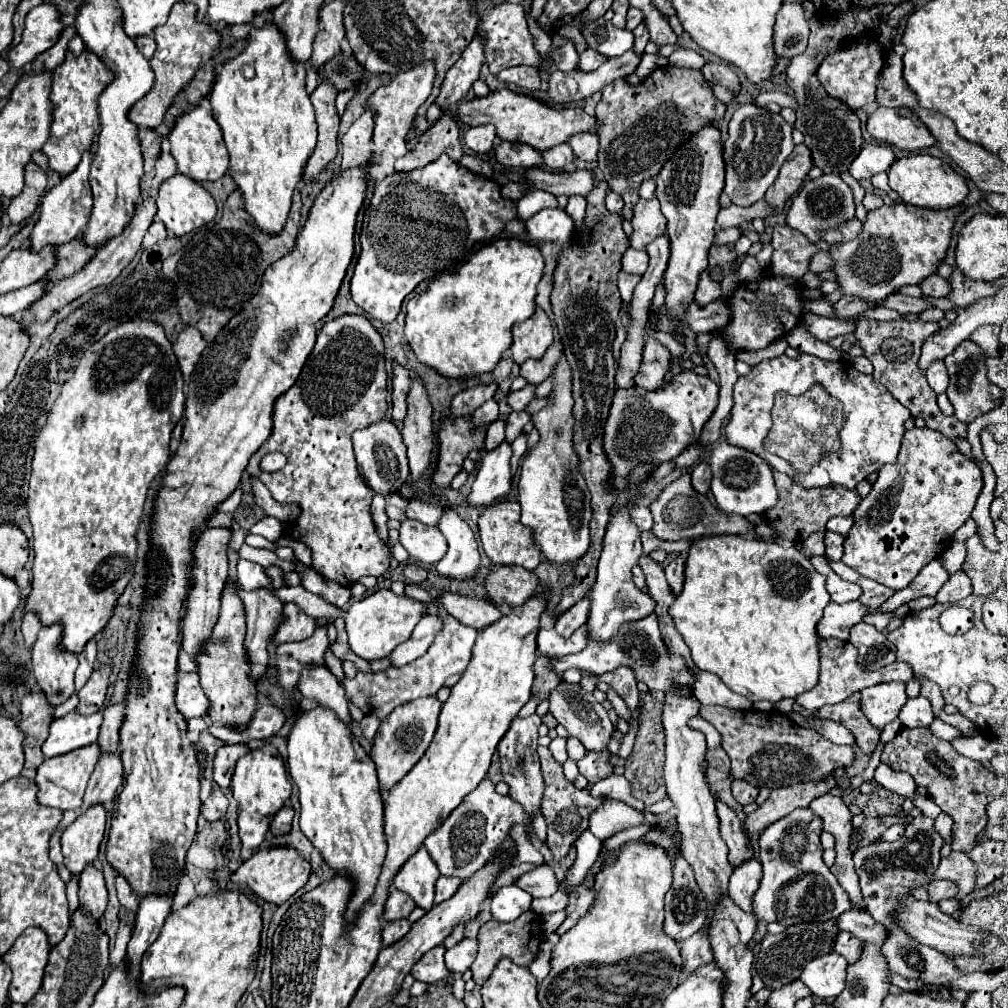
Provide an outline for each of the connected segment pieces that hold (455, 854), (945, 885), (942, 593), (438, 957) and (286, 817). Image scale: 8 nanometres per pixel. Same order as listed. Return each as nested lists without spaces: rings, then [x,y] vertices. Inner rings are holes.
[[[485,777],[477,789],[473,789],[459,807],[435,829],[427,839],[425,847],[437,863],[441,875],[451,875],[459,879],[469,879],[477,869],[481,869],[495,847],[509,839],[509,831],[513,825],[527,825],[529,817],[523,813],[523,807],[517,801],[511,801],[509,795],[499,795],[495,791],[495,783]]]
[[[933,881],[927,887],[927,891],[929,891],[929,897],[931,897],[933,903],[939,903],[941,899],[951,899],[959,893],[959,889],[953,881]]]
[[[957,571],[955,575],[949,577],[949,581],[939,589],[939,593],[935,595],[935,599],[939,603],[955,603],[955,601],[961,601],[965,597],[969,597],[973,593],[971,589],[971,579],[963,573],[963,571]]]
[[[437,945],[435,949],[431,949],[429,953],[425,953],[411,969],[411,975],[417,979],[417,981],[425,981],[425,983],[435,983],[435,981],[441,981],[443,977],[449,977],[451,973],[447,971],[445,967],[445,961],[443,961],[443,955],[445,955],[445,947],[443,945]]]
[[[283,807],[271,821],[271,833],[273,835],[285,835],[291,831],[291,819],[293,819],[293,807]]]

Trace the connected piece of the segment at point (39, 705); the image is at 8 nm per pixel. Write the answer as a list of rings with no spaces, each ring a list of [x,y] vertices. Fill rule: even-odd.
[[[43,691],[29,693],[21,703],[21,723],[19,729],[27,735],[23,741],[25,749],[25,767],[37,769],[45,757],[41,753],[41,745],[45,743],[49,735],[49,725],[53,721],[53,705],[47,705],[47,697],[43,697]]]

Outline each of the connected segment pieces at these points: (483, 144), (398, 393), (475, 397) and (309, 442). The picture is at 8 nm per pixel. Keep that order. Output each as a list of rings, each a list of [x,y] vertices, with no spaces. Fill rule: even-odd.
[[[493,125],[471,127],[463,137],[465,147],[469,147],[475,153],[489,153],[493,149],[493,141],[495,141],[495,127]]]
[[[395,365],[395,369],[393,369],[393,413],[391,413],[395,421],[403,421],[403,417],[407,417],[409,387],[411,387],[409,371]]]
[[[495,383],[461,391],[451,401],[451,415],[453,417],[471,417],[487,399],[491,399],[495,395],[495,391],[497,391]]]
[[[341,315],[341,317],[333,319],[333,321],[327,321],[327,323],[321,327],[321,331],[317,333],[317,343],[315,343],[315,347],[313,347],[313,351],[311,351],[311,355],[309,355],[305,367],[303,367],[301,375],[299,375],[299,381],[297,381],[291,389],[287,389],[283,395],[277,397],[275,407],[273,407],[273,431],[271,431],[271,437],[253,453],[253,457],[249,459],[249,465],[247,465],[247,469],[245,469],[249,475],[259,477],[259,479],[265,483],[265,487],[271,491],[271,495],[273,495],[275,501],[279,501],[281,505],[291,503],[291,505],[297,505],[297,507],[301,509],[299,517],[297,517],[293,523],[289,523],[289,527],[285,529],[285,537],[305,543],[305,545],[311,549],[311,559],[313,559],[311,565],[313,565],[313,569],[315,569],[325,581],[335,581],[335,583],[339,583],[339,585],[343,585],[343,587],[351,587],[353,583],[357,583],[357,581],[359,581],[361,577],[365,577],[365,575],[373,575],[373,577],[383,575],[383,573],[389,569],[389,561],[391,561],[391,553],[389,553],[387,547],[379,541],[379,537],[377,537],[377,533],[375,533],[375,525],[373,525],[373,521],[371,521],[369,505],[371,505],[371,499],[373,499],[375,493],[373,493],[373,491],[365,485],[365,481],[361,479],[361,475],[359,475],[359,471],[357,471],[357,465],[355,465],[353,449],[351,449],[351,447],[353,447],[353,445],[351,445],[351,433],[353,433],[355,429],[365,429],[365,427],[369,427],[369,425],[373,425],[373,423],[383,421],[383,419],[385,419],[385,413],[387,413],[387,371],[385,371],[385,345],[383,345],[383,337],[379,335],[379,331],[371,325],[371,321],[369,321],[367,317],[363,317],[363,315]],[[269,451],[281,451],[281,453],[287,457],[287,465],[285,465],[281,471],[275,471],[275,473],[271,473],[271,475],[265,475],[265,473],[259,469],[259,461],[261,461],[261,457],[263,457],[265,453],[269,453]]]

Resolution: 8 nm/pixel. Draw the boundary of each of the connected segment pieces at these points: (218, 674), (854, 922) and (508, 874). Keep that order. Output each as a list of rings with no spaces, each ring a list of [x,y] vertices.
[[[237,583],[225,587],[221,597],[219,621],[203,645],[203,653],[197,657],[197,671],[201,677],[201,687],[209,699],[209,719],[215,725],[225,727],[247,727],[257,709],[257,687],[251,677],[247,677],[247,657],[243,657],[245,641],[245,611],[237,595]]]
[[[855,907],[847,913],[843,913],[837,919],[837,925],[839,925],[841,931],[853,933],[861,941],[871,941],[871,943],[883,945],[883,941],[887,937],[885,929],[877,921],[873,921],[873,917],[867,911],[859,911]]]
[[[517,863],[501,872],[501,875],[497,877],[497,881],[493,883],[491,887],[491,895],[495,893],[495,889],[499,889],[502,886],[510,885],[515,882],[517,878],[536,868],[536,865],[529,863]]]

